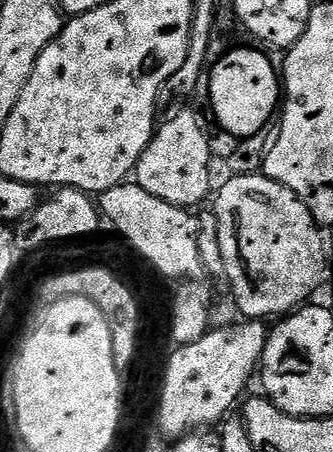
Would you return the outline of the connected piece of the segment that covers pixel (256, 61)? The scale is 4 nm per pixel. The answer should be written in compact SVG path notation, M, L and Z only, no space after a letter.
M233 52L233 56L229 56L229 60L223 59L220 55L216 57L213 73L208 73L207 84L209 80L209 104L213 107L213 116L217 119L216 127L223 132L233 132L240 138L246 136L257 136L269 124L269 119L274 119L275 112L269 108L237 108L233 112L233 116L225 116L225 103L228 102L229 96L249 96L249 100L253 104L261 104L265 100L265 96L280 97L283 92L283 84L273 84L273 72L269 72L269 64L265 64L265 60L261 60L261 56L253 56L253 52Z

